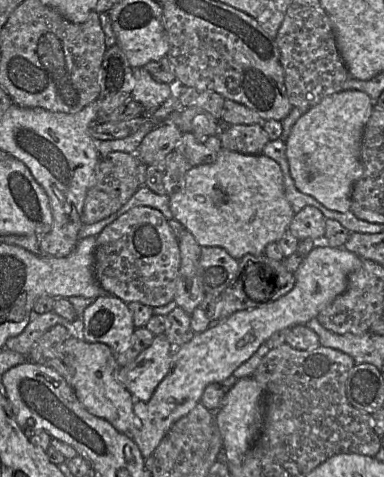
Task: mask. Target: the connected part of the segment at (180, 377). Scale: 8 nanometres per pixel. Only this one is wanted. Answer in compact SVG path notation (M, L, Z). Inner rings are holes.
M315 246L294 273L295 285L286 295L266 306L241 310L224 320L212 322L207 330L195 334L188 343L179 348L173 347L169 371L151 399L146 402L136 400L133 405L142 426L132 440L143 457L146 459L174 423L200 403L207 385L230 377L273 333L316 318L319 312L346 290L350 274L358 270L362 262L361 257L344 248Z

